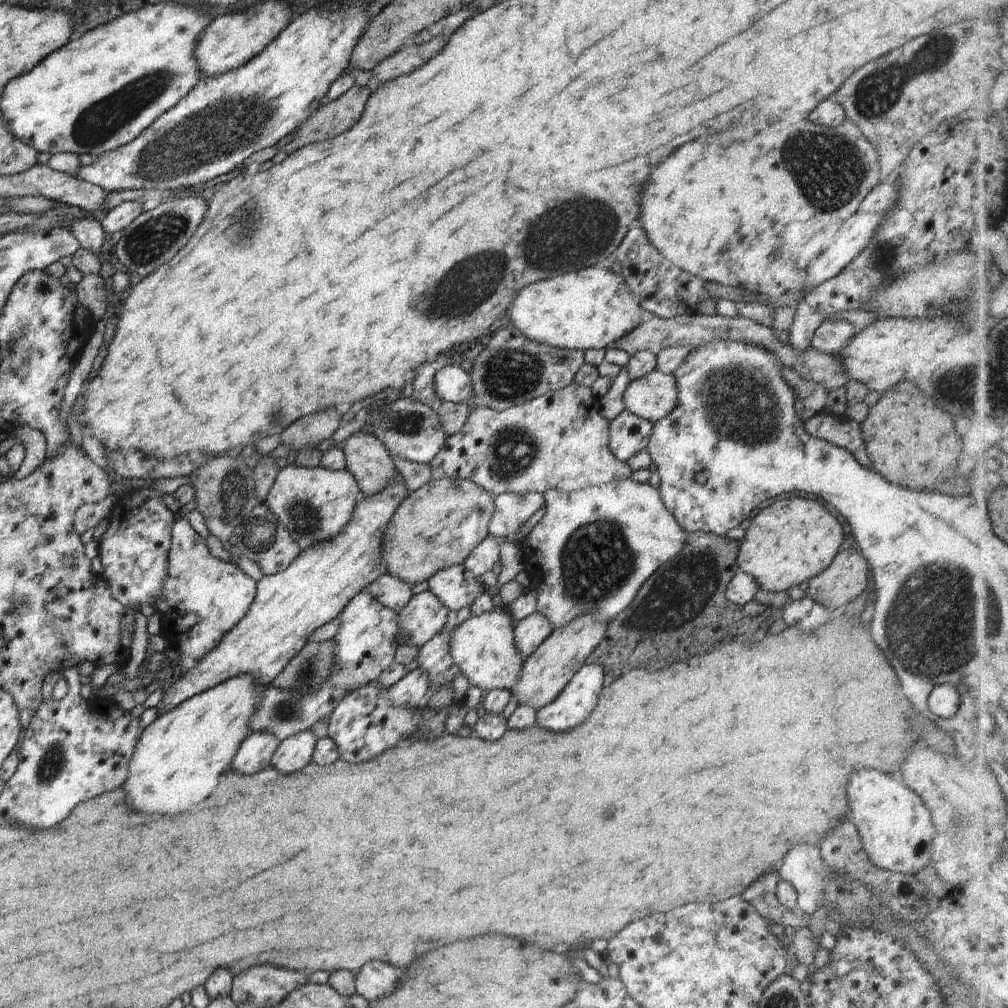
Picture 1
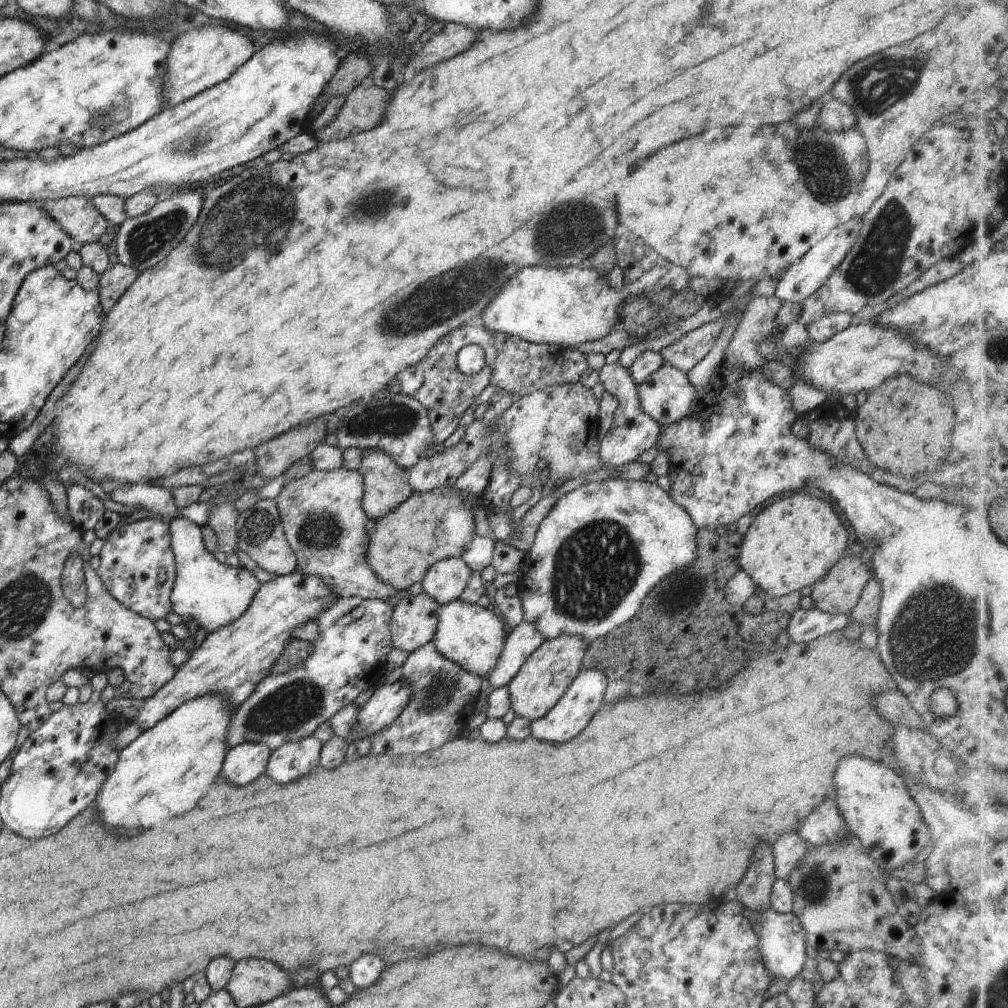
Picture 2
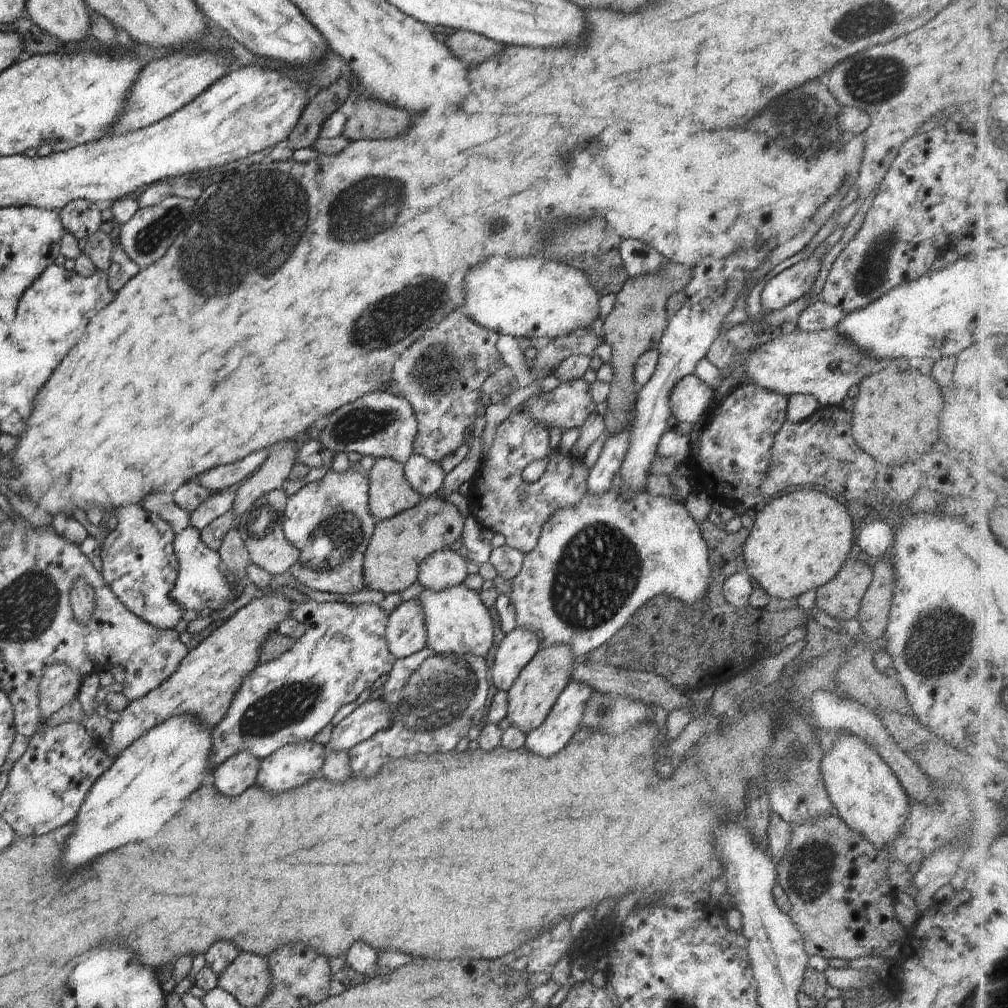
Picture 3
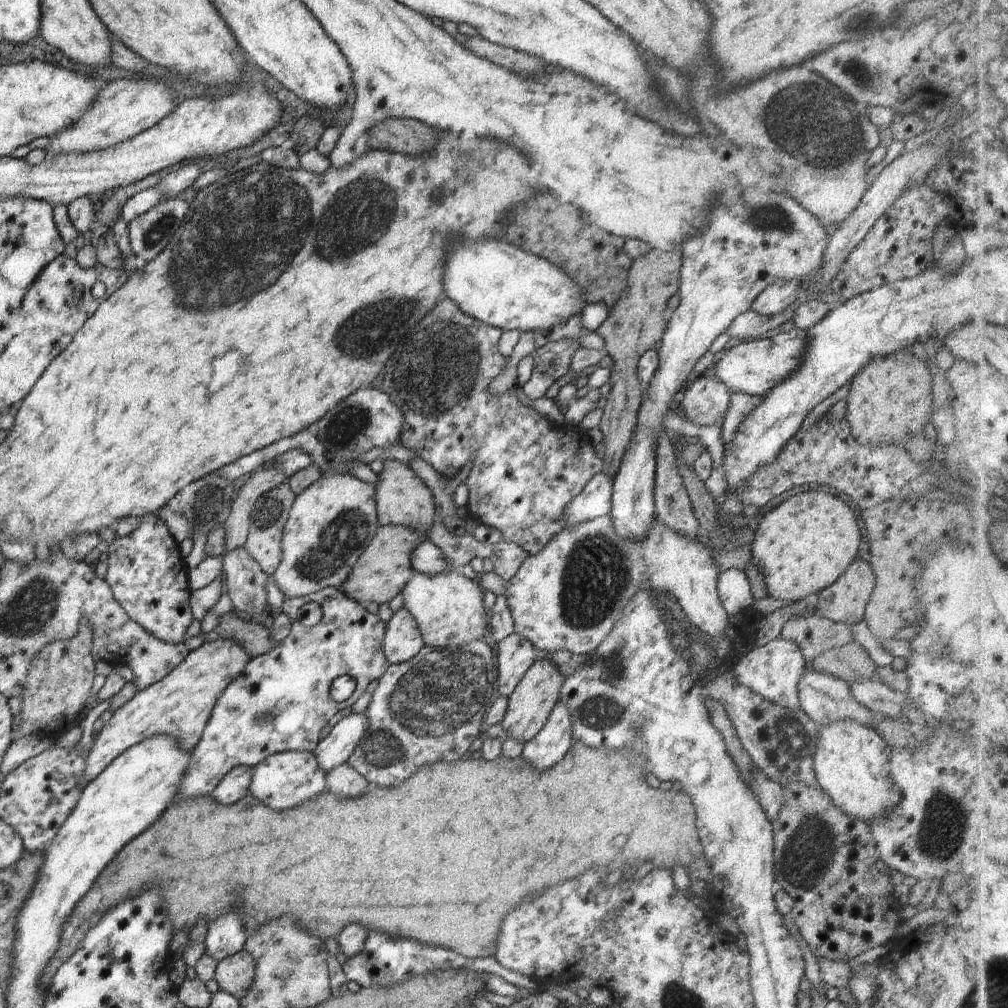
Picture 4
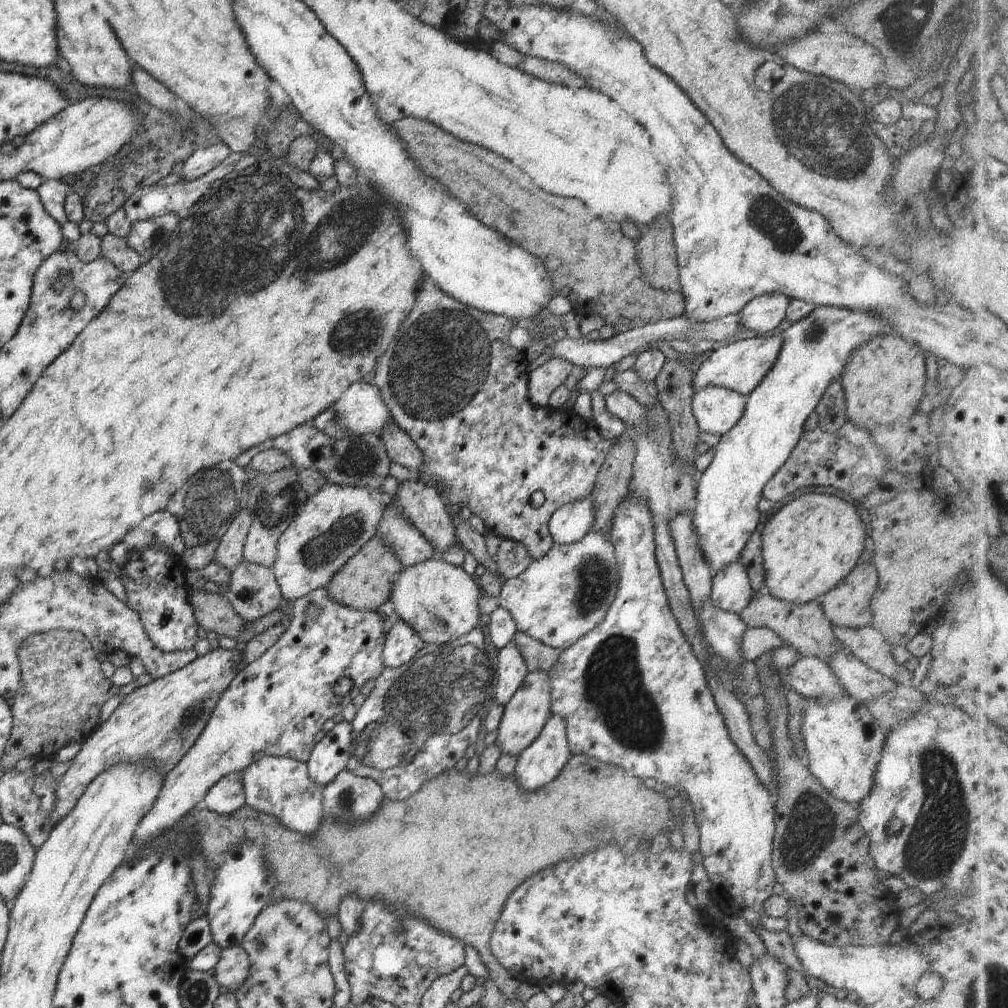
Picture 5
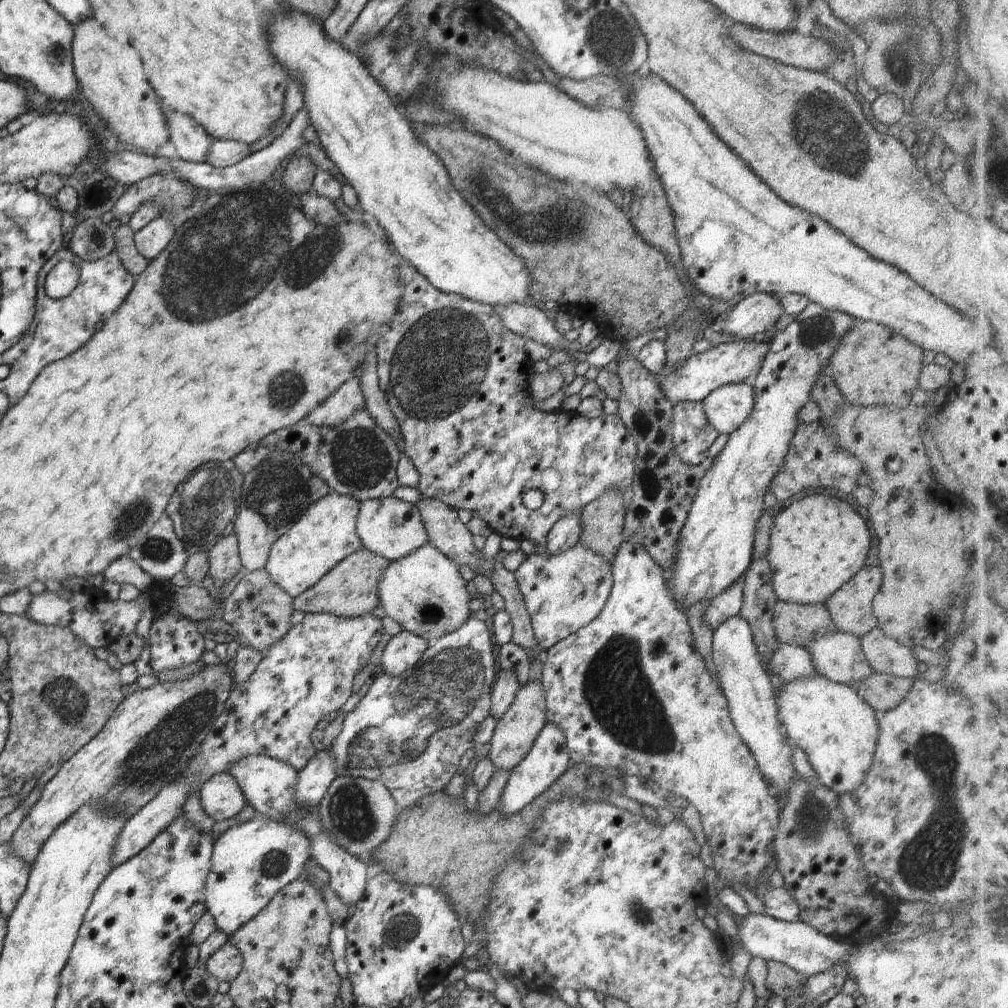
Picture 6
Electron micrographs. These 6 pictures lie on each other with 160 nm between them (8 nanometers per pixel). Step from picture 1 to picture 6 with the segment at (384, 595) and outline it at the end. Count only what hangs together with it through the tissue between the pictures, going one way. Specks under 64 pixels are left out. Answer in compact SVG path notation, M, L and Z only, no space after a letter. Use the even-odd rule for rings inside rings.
M334 492L311 503L302 518L271 546L264 568L270 578L292 598L312 588L343 558L363 547L356 526L360 507L361 502L353 496Z

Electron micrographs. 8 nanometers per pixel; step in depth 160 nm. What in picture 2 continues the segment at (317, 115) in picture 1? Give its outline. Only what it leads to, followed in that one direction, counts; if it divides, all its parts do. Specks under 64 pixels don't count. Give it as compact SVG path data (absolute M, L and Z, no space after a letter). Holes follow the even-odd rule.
M367 82L354 87L346 96L342 108L333 121L311 132L320 143L341 141L374 128L391 97L390 91Z

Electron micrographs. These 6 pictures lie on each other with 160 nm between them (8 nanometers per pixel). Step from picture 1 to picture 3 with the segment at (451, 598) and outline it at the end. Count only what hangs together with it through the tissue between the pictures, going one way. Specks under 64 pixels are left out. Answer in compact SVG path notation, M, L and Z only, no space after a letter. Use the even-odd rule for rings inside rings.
M444 549L426 557L419 566L419 581L424 589L445 591L462 584L469 575L465 556Z

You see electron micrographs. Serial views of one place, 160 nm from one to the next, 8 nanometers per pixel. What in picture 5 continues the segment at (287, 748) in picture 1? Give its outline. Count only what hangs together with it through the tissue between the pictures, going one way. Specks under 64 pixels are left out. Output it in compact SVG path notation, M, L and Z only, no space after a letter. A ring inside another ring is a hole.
M262 757L260 760L249 764L243 770L242 784L248 806L277 818L278 822L281 822L290 830L295 830L305 835L313 835L324 820L323 786L320 786L310 778L307 773L307 763L290 757Z

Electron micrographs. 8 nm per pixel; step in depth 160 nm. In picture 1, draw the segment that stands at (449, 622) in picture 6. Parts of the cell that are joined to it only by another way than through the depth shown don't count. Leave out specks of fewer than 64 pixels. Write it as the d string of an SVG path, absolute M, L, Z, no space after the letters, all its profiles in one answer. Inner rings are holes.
M504 611L471 615L457 626L450 639L450 654L471 685L483 690L512 690L518 682L524 658L515 645L513 620Z

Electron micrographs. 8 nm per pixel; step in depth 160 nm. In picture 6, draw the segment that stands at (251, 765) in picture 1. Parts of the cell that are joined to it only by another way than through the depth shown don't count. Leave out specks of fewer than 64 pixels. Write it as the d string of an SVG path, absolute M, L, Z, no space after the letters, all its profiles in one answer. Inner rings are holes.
M228 772L213 774L198 794L202 808L214 822L234 818L247 803L239 784Z

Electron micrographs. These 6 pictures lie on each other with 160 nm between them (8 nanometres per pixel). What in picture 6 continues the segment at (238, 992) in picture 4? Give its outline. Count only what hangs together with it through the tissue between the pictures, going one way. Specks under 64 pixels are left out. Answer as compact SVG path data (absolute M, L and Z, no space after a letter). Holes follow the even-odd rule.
M227 942L205 962L204 967L219 982L230 982L241 973L242 963L240 951Z

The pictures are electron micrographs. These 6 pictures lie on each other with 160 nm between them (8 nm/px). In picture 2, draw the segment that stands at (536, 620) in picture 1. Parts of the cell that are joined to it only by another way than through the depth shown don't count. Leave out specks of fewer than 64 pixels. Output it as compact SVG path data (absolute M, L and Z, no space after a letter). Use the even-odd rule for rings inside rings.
M522 621L507 634L506 640L498 664L488 676L492 688L506 687L545 638L533 624Z

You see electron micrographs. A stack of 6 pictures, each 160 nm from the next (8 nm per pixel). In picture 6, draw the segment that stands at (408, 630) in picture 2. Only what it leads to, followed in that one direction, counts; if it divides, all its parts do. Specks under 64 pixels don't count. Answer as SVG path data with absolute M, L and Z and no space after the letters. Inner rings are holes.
M401 630L391 636L381 656L381 665L386 673L399 675L413 667L424 655L429 643L417 634Z

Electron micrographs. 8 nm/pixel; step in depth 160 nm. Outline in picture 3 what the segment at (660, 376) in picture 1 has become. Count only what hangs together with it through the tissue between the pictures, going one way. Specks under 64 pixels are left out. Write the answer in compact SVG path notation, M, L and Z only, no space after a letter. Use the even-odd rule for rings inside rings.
M696 375L682 377L672 387L669 394L671 414L679 422L690 422L694 425L704 418L710 404L715 400L716 391Z

